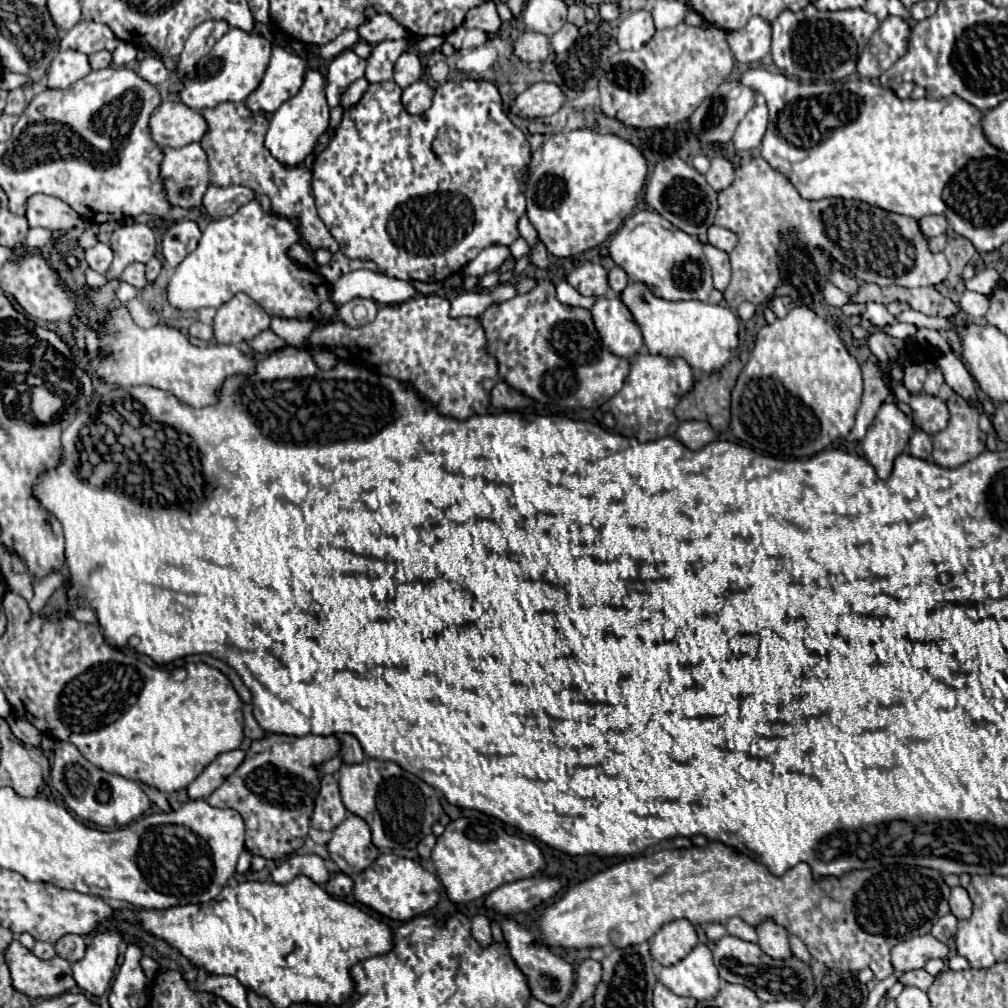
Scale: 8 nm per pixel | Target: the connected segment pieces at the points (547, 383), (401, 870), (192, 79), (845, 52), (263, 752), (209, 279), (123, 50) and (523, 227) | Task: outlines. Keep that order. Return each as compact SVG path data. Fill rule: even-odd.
M541 281L541 285L535 287L533 291L525 295L517 295L507 303L491 305L479 319L489 339L487 347L501 365L499 373L503 375L503 379L511 387L515 387L517 391L539 403L595 409L601 407L607 399L611 399L621 389L621 383L629 373L629 361L613 355L609 349L603 347L599 333L593 327L589 311L559 303L555 299L555 287L551 287L549 281Z
M383 853L371 867L367 867L355 877L353 895L359 903L371 907L373 911L381 913L387 919L409 921L417 915L431 911L437 905L439 889L441 889L439 879L433 873L425 871L417 861L399 857L395 853Z
M231 27L213 49L195 65L193 73L187 73L181 83L183 89L177 97L191 109L201 111L205 107L217 107L229 99L245 101L261 83L271 57L271 43L261 35L249 35L237 27Z
M807 5L797 13L783 11L771 27L771 55L775 65L787 75L797 77L801 83L819 83L839 81L855 73L859 49L869 41L873 31L879 27L879 21L863 9L819 11L815 5Z
M265 735L251 743L245 761L205 801L211 807L231 807L243 817L245 847L251 855L261 855L273 861L285 859L301 849L307 839L309 817L319 793L317 765L335 757L337 751L339 741L333 735Z
M257 199L249 201L235 215L207 225L197 249L175 269L167 287L167 299L173 307L189 311L221 307L241 291L257 301L271 317L333 321L337 319L337 305L331 301L331 285L317 271L301 267L289 257L289 247L299 243L299 239L301 235L293 221L263 211ZM319 287L327 287L327 299Z
M121 41L117 45L117 49L113 51L113 65L115 67L125 67L129 63L133 63L137 59L137 49L131 45L131 43L125 43Z
M521 217L521 221L519 221L519 233L521 233L521 237L529 243L529 247L535 247L535 245L539 243L537 231L535 231L535 227L529 223L527 217Z

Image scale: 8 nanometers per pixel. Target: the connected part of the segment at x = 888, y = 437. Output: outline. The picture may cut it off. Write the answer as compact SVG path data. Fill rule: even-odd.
M895 403L881 405L863 439L863 453L875 467L879 479L887 479L891 475L895 459L907 451L913 431L913 421L903 411L899 411Z

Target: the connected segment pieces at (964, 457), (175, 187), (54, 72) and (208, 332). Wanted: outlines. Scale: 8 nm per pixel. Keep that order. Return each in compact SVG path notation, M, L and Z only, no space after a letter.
M959 395L947 401L951 419L945 431L933 435L933 461L941 467L959 467L986 450L986 434L977 425L979 411Z
M199 143L173 149L163 147L161 181L171 207L195 209L209 187L207 155Z
M61 51L55 55L49 71L47 71L47 87L49 89L65 89L73 85L77 79L85 77L91 71L89 61L79 51Z
M195 321L191 327L189 327L189 335L197 337L197 339L203 339L203 341L211 341L213 339L213 327L211 325L205 325L201 321Z

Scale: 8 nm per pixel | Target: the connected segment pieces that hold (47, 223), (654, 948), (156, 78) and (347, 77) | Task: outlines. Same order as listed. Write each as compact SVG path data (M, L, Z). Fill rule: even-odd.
M41 193L29 199L25 217L29 221L29 227L45 227L51 231L65 231L87 225L87 219L73 211L65 201Z
M677 919L659 929L659 933L651 939L651 955L653 959L669 967L679 963L693 947L697 945L697 933L687 919Z
M147 57L147 59L139 61L137 75L151 85L159 85L159 83L165 83L169 79L169 71L165 69L165 65L159 57Z
M351 49L337 55L333 59L333 63L329 65L325 91L327 91L329 109L331 109L331 131L329 131L331 137L335 135L337 123L341 123L341 115L345 111L341 105L341 97L351 83L355 83L357 79L361 79L365 75L365 65L367 65L367 61L357 57Z

